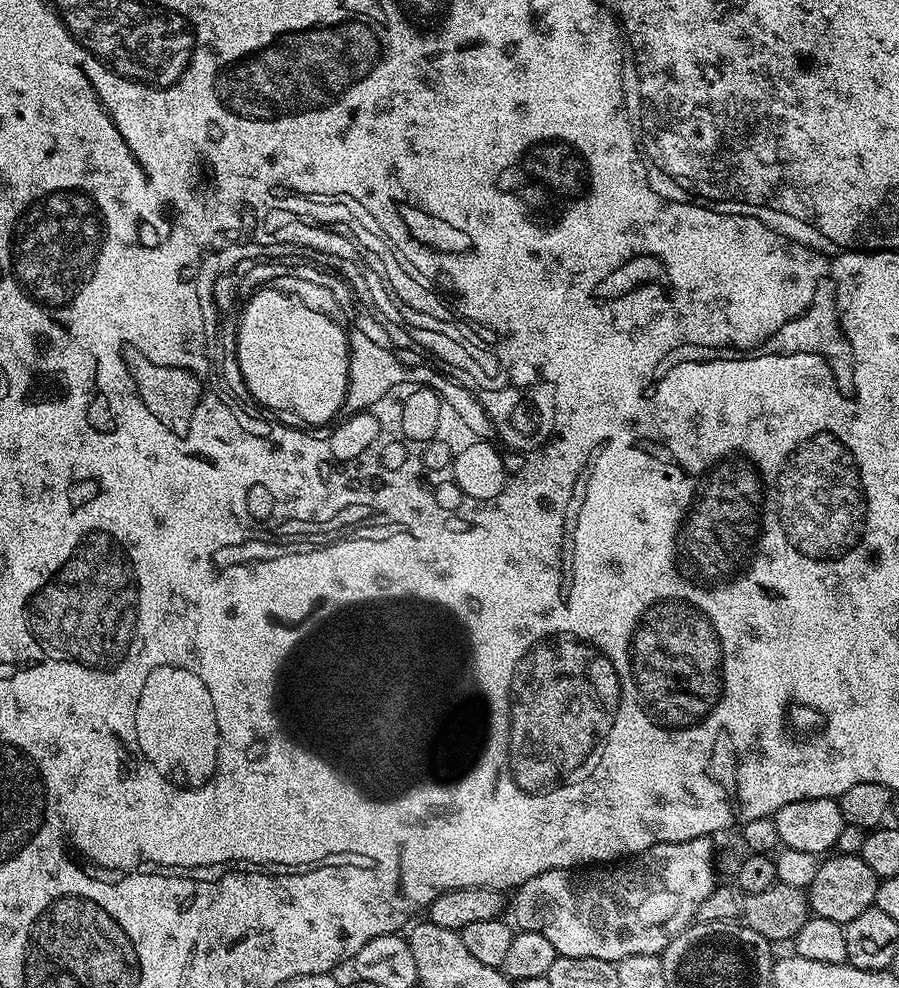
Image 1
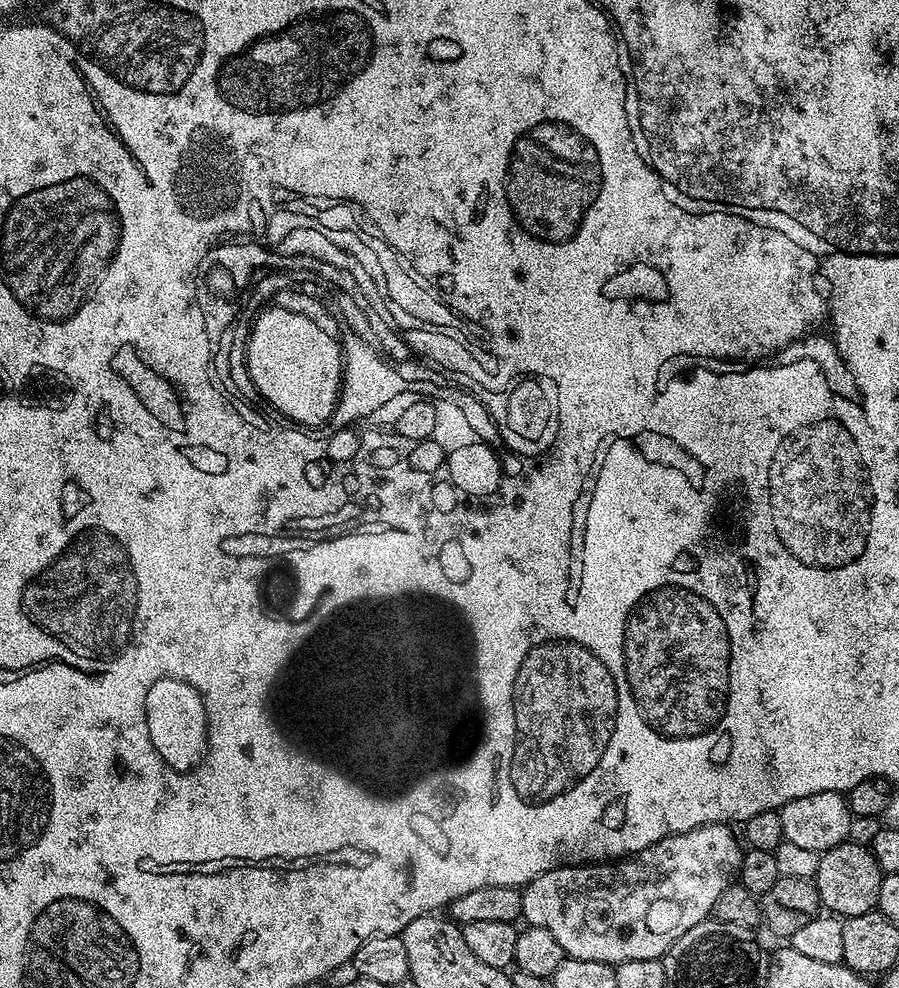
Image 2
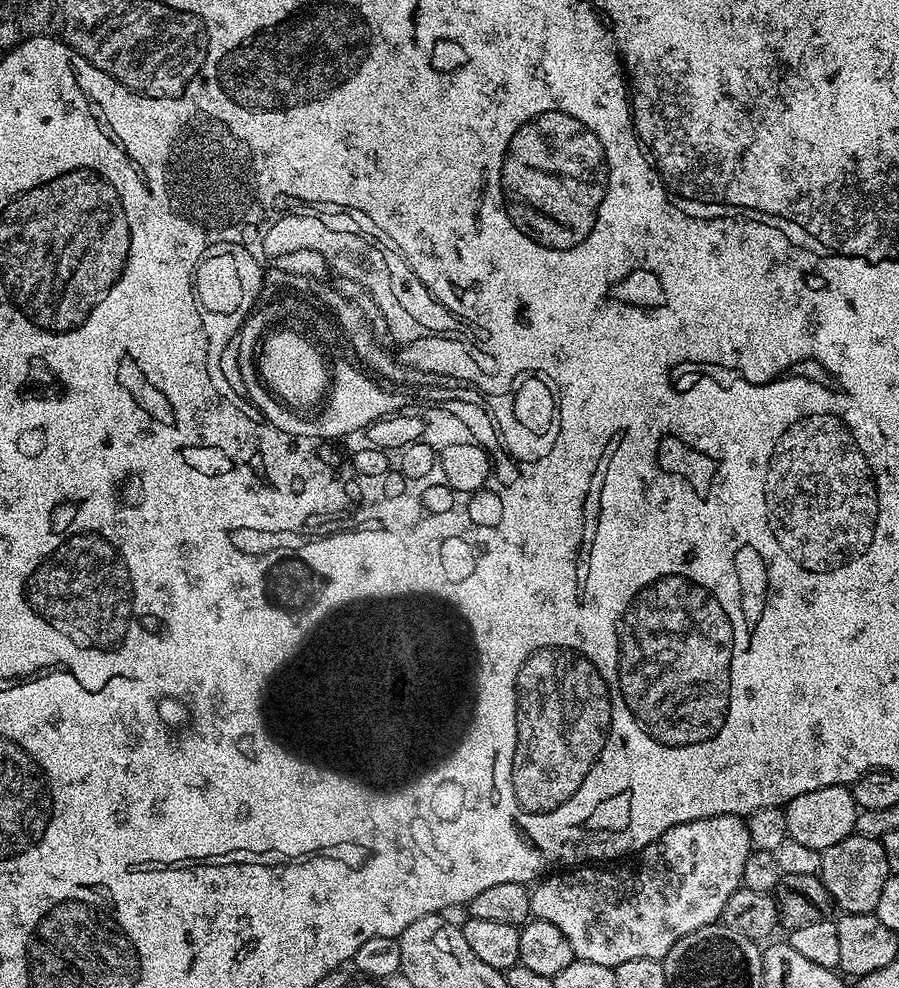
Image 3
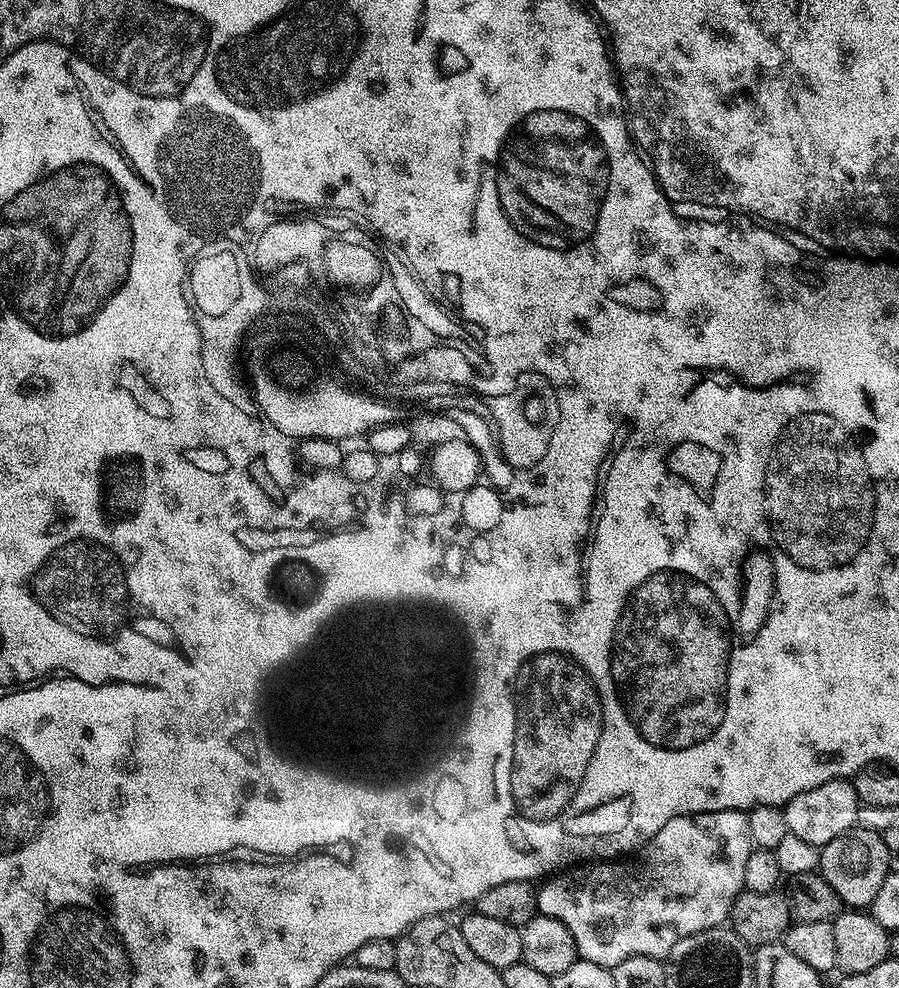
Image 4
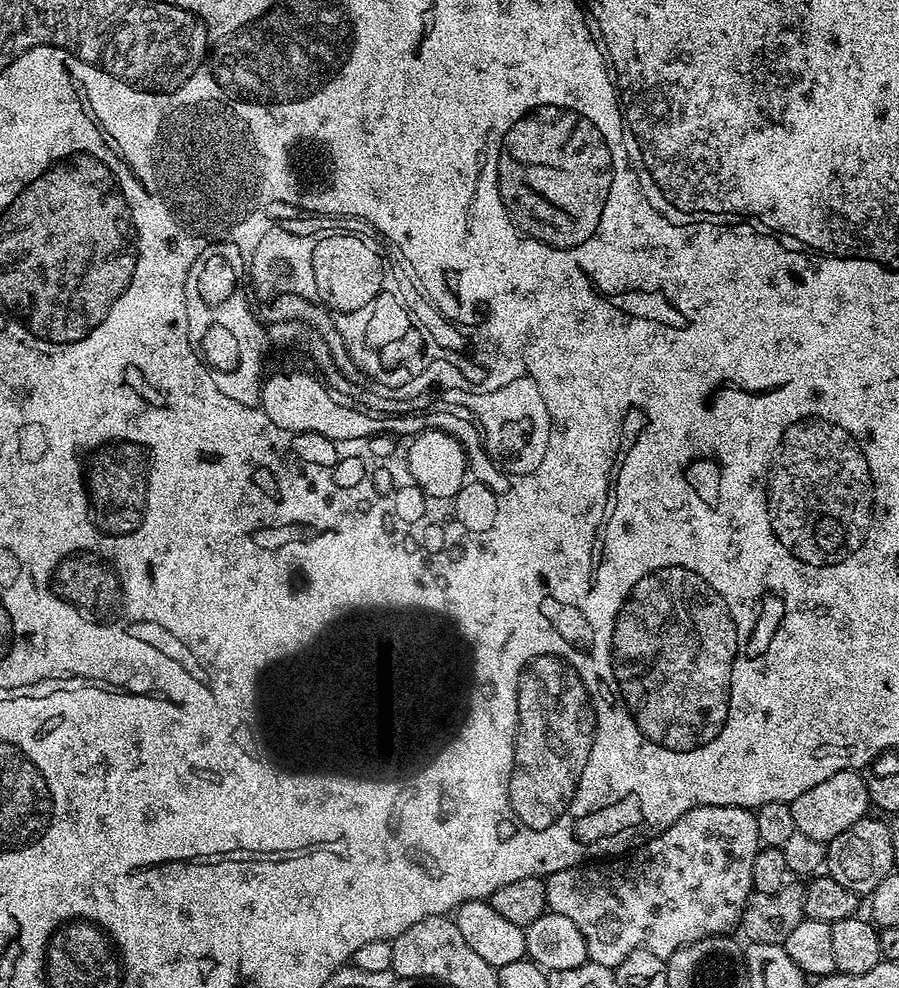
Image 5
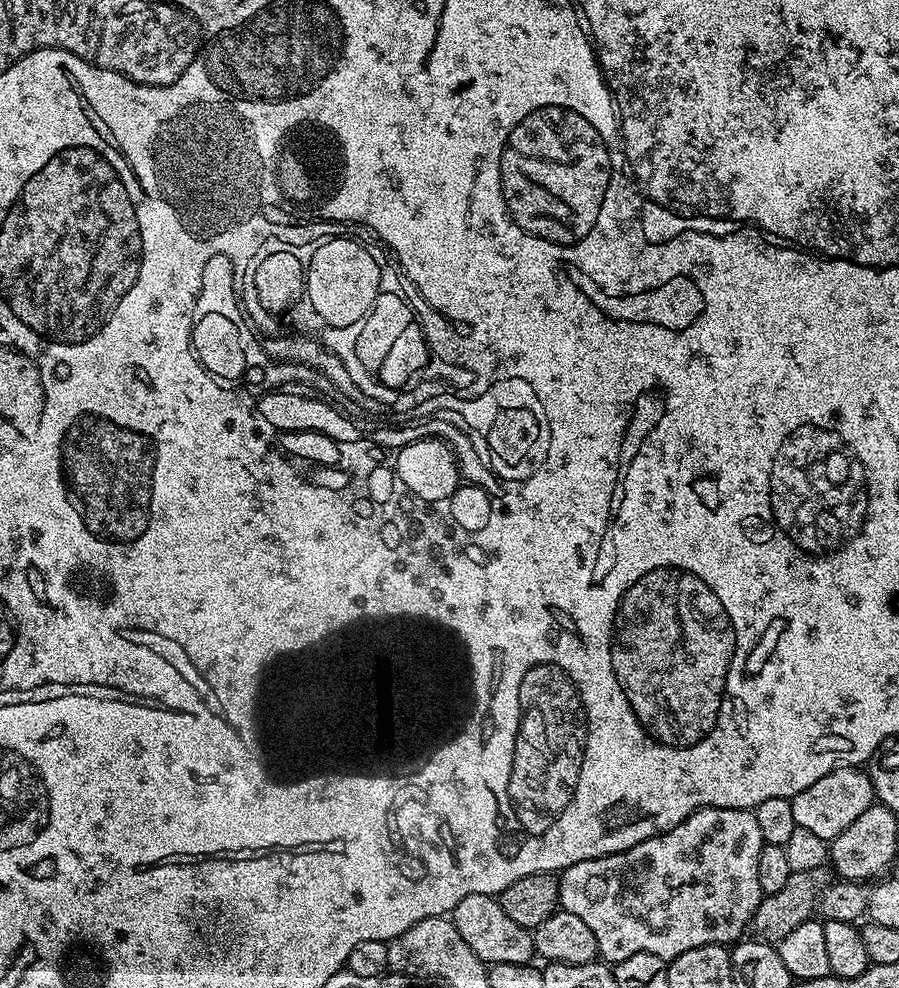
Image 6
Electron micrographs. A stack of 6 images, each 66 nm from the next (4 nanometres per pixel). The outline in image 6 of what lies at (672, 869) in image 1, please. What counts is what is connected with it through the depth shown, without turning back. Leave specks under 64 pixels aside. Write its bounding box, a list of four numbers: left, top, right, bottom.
[559,808,765,966]

